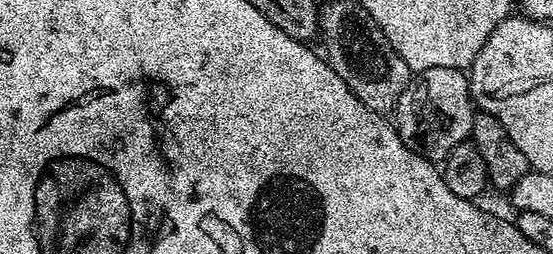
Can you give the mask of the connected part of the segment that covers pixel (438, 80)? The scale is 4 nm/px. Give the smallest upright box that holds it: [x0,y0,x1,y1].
[393,67,475,163]

